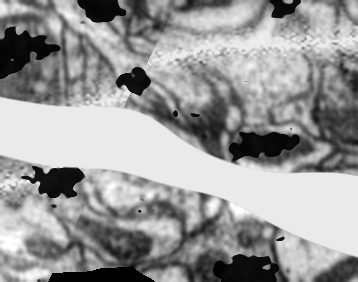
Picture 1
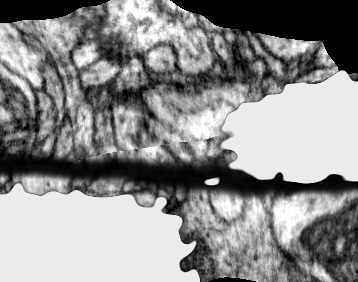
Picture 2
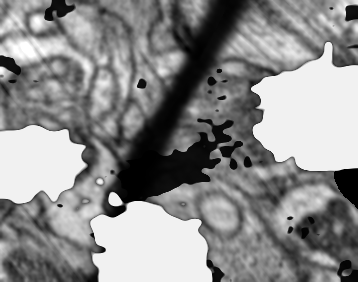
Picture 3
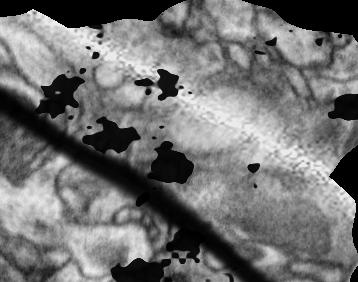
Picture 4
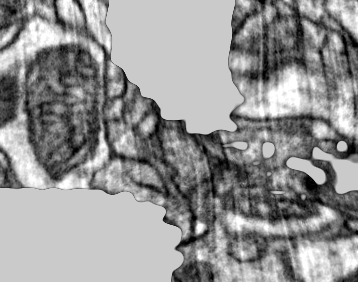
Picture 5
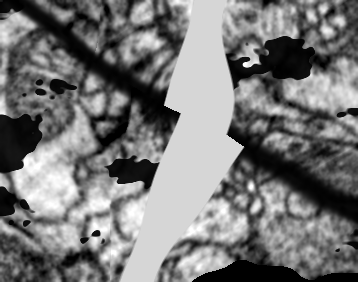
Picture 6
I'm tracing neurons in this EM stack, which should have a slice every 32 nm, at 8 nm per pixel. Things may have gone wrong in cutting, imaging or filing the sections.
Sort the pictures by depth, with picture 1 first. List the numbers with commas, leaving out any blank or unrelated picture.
1, 5, 4, 2, 3, 6

